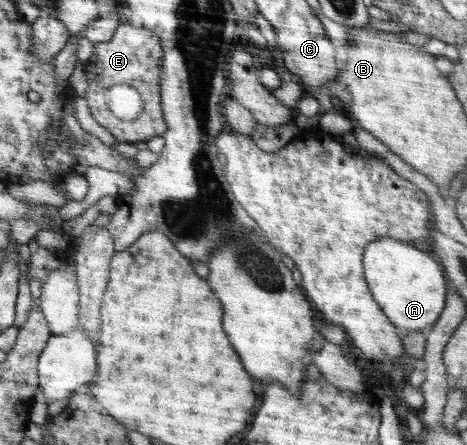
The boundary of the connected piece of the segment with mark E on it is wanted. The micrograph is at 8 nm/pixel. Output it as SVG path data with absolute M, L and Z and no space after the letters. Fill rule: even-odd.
M124 20L115 28L115 33L106 42L96 43L89 60L84 62L88 81L86 100L90 112L100 124L115 136L118 142L138 143L162 136L167 129L161 103L161 64L163 50L158 36L149 28L137 28ZM110 88L134 88L138 100L142 100L142 111L134 118L118 118L110 108Z

